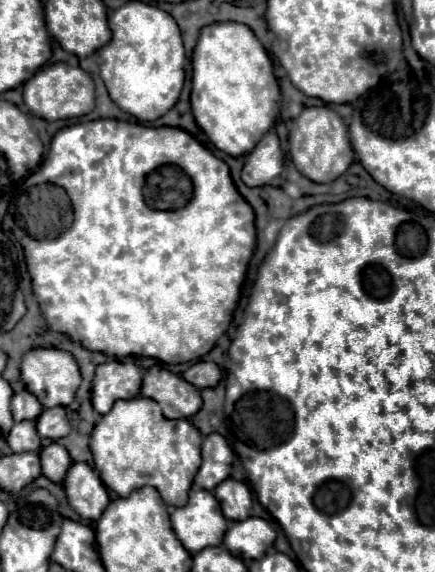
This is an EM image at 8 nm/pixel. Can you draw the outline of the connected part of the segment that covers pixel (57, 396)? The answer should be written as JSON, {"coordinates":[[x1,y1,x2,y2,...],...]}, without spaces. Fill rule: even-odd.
{"coordinates":[[37,348,23,356,21,380,27,384,27,390,33,392,37,400,41,400,45,408,55,408,55,406,69,406,73,402,75,392,81,384,81,374,77,362,69,352,57,348]]}

